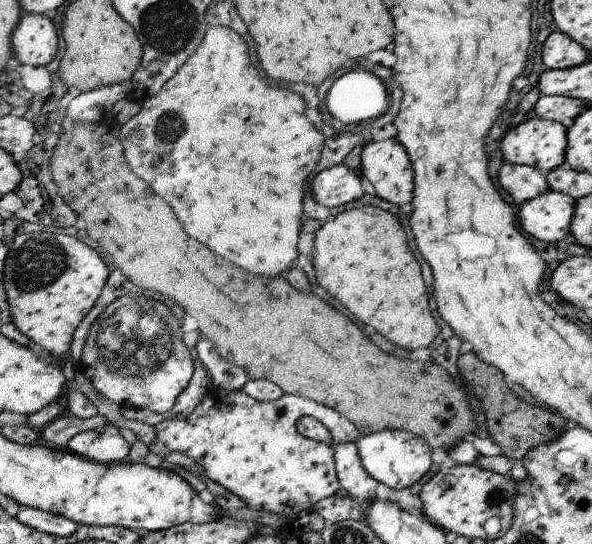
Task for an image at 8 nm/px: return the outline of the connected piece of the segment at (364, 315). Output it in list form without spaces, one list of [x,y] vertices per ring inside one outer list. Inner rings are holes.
[[[372,205],[334,212],[331,218],[323,218],[320,228],[315,231],[314,247],[315,255],[311,259],[319,286],[323,286],[333,298],[337,298],[363,324],[373,326],[381,336],[407,350],[429,346],[439,334],[439,326],[429,310],[421,266],[407,246],[403,226],[391,212]]]

